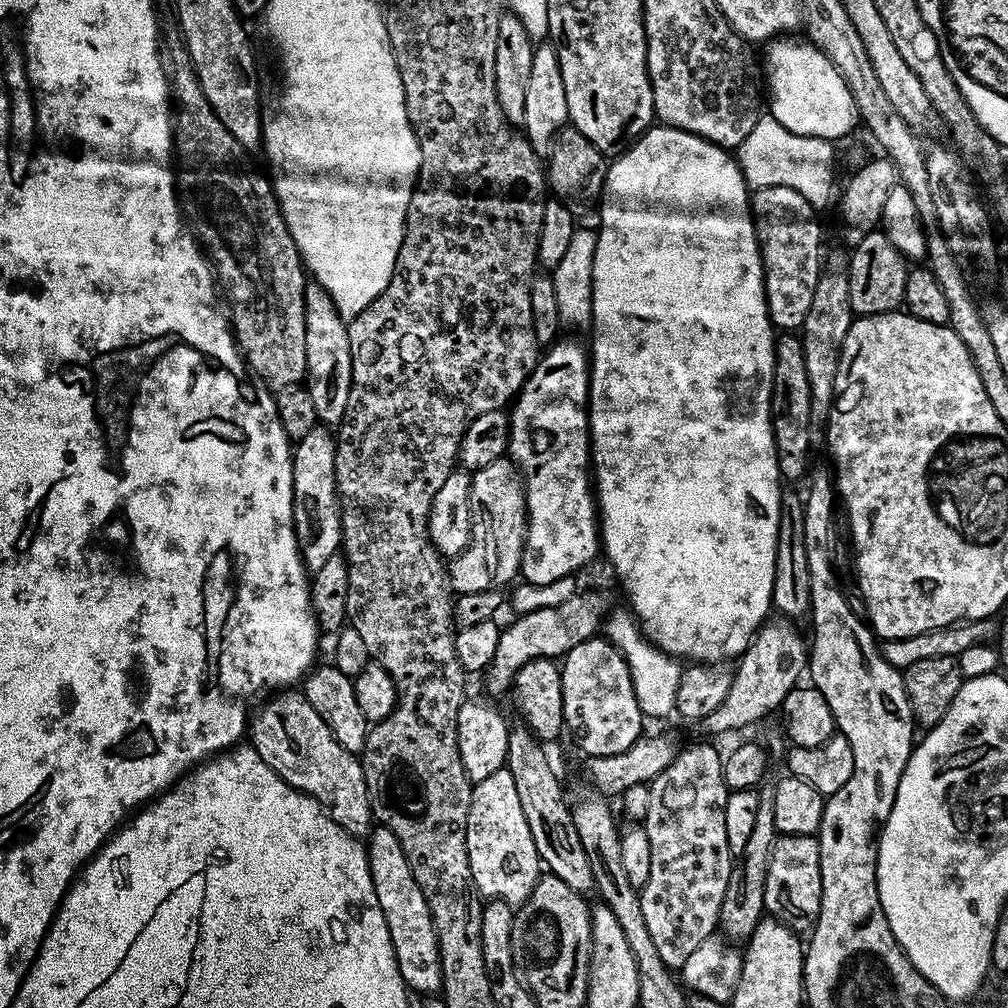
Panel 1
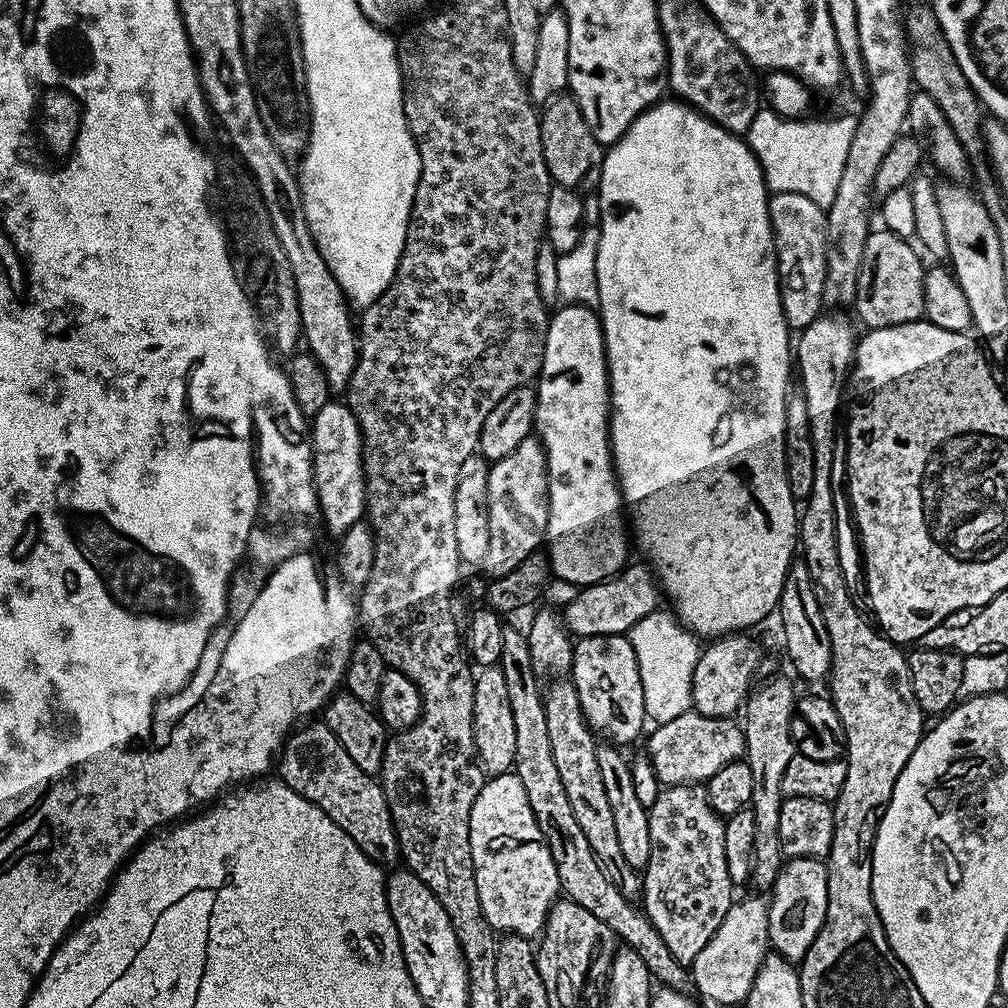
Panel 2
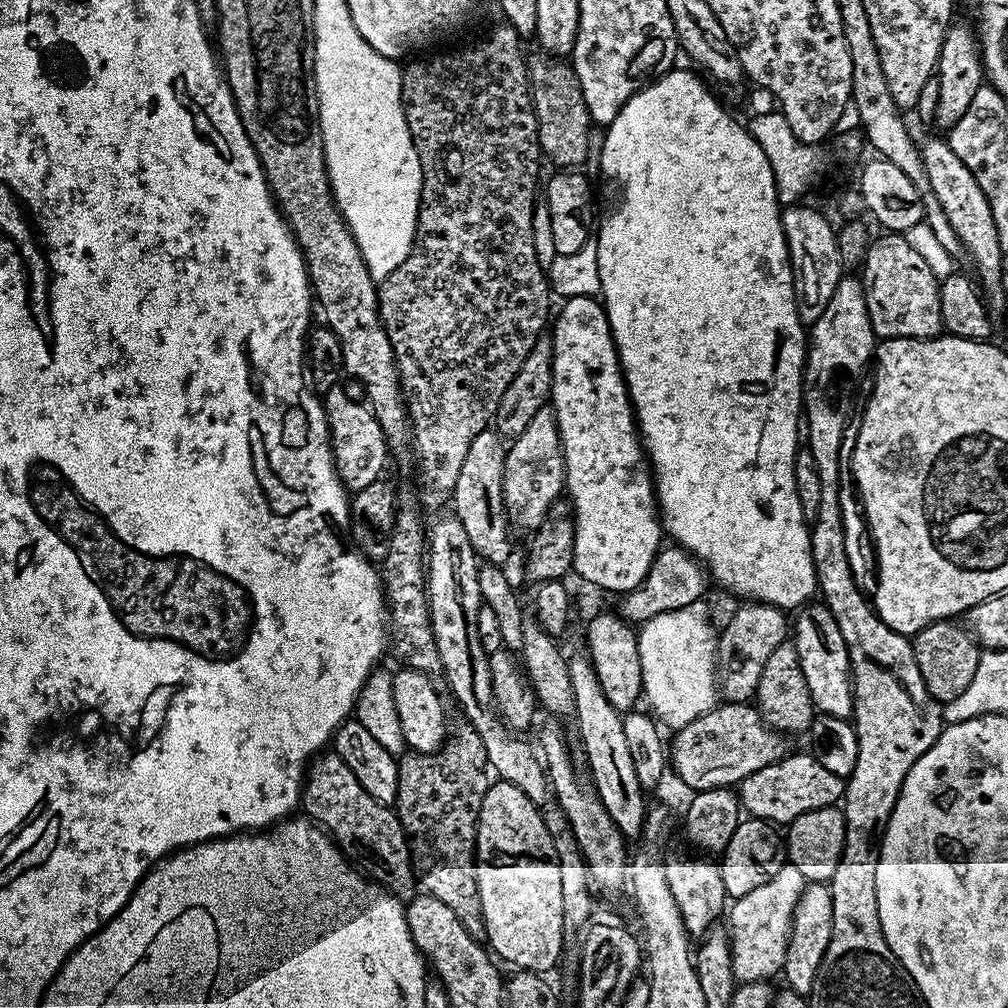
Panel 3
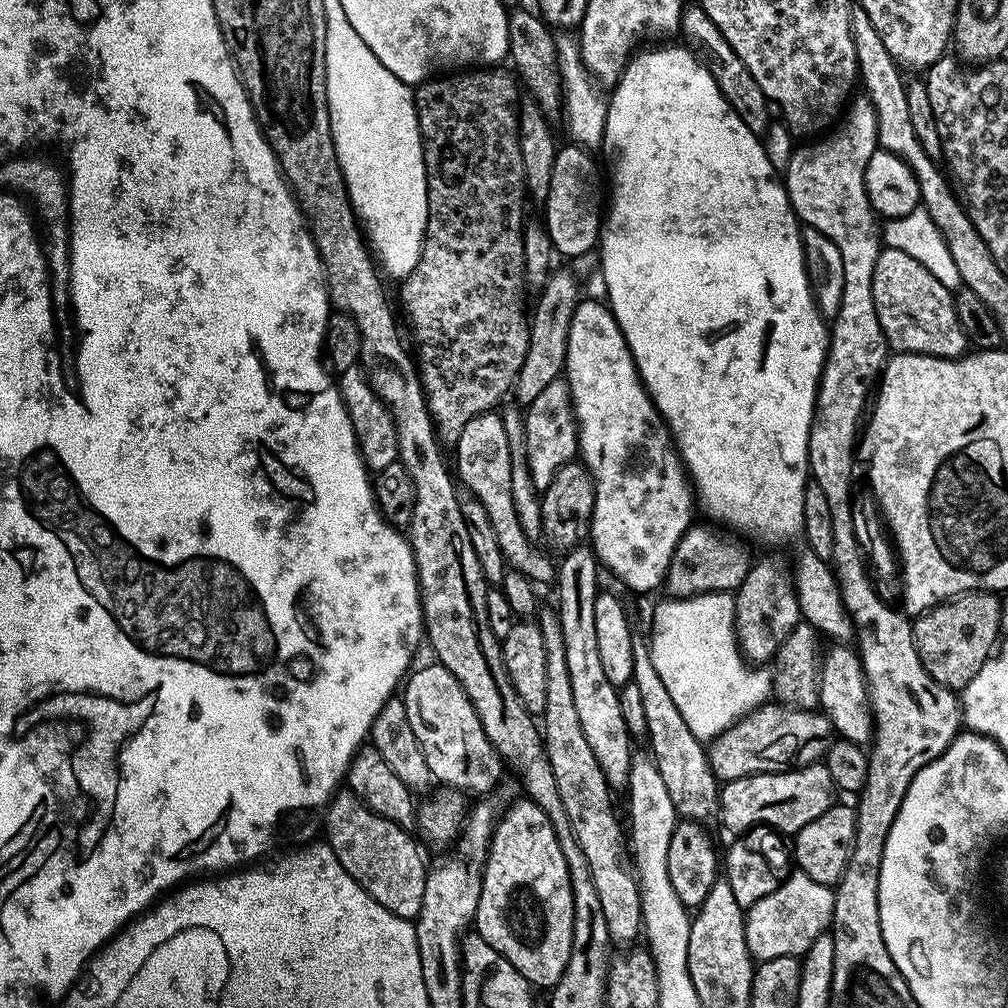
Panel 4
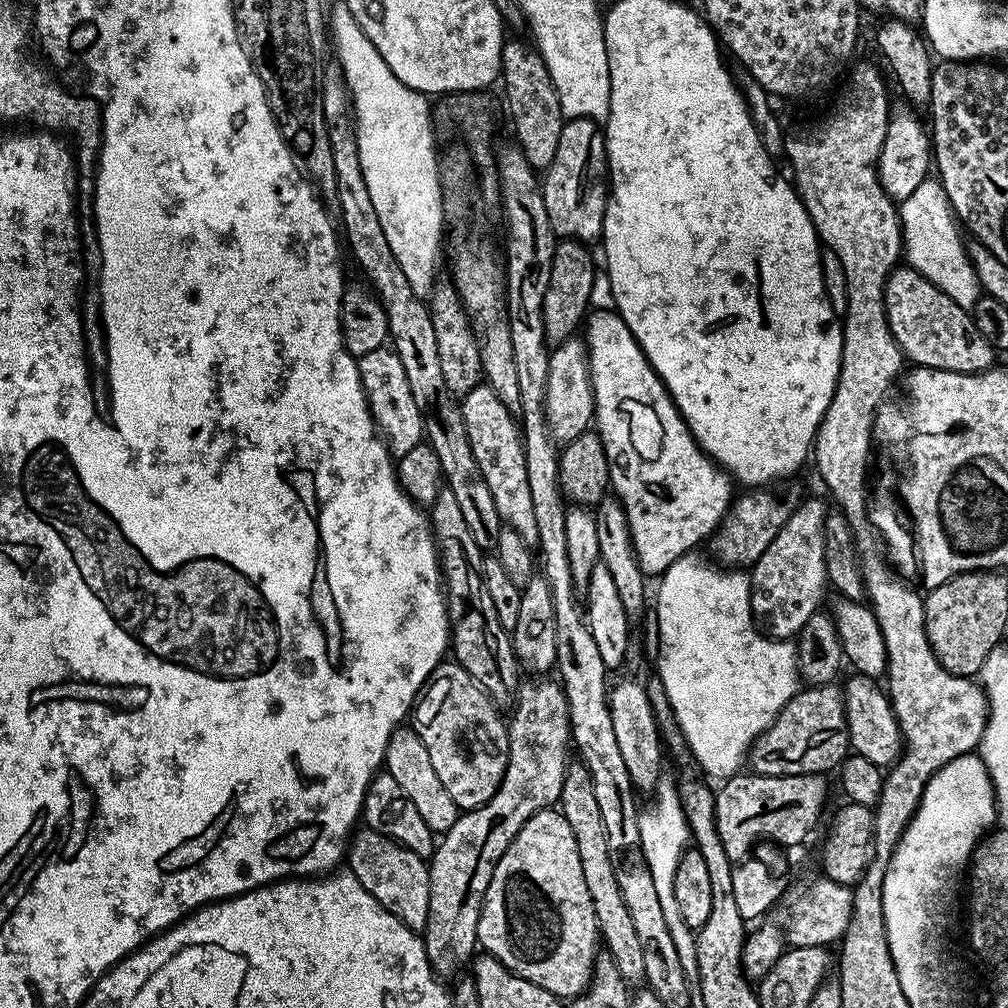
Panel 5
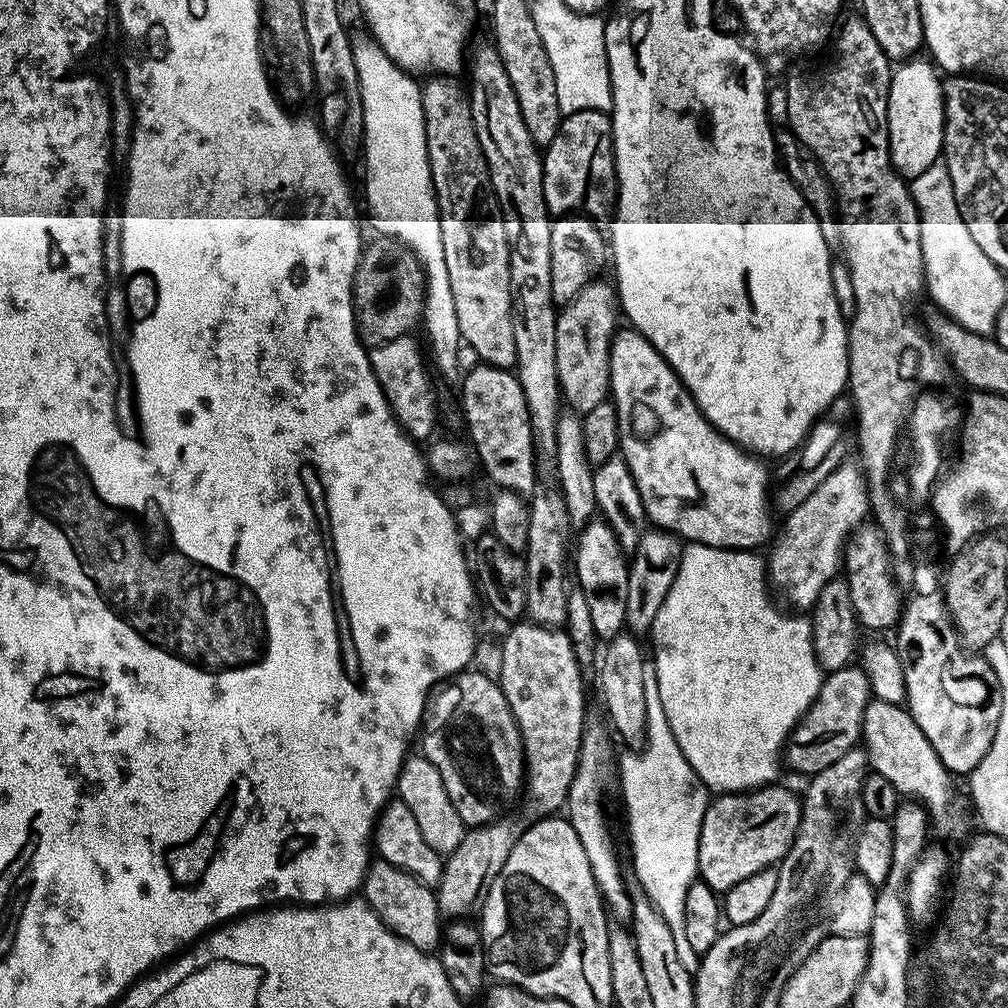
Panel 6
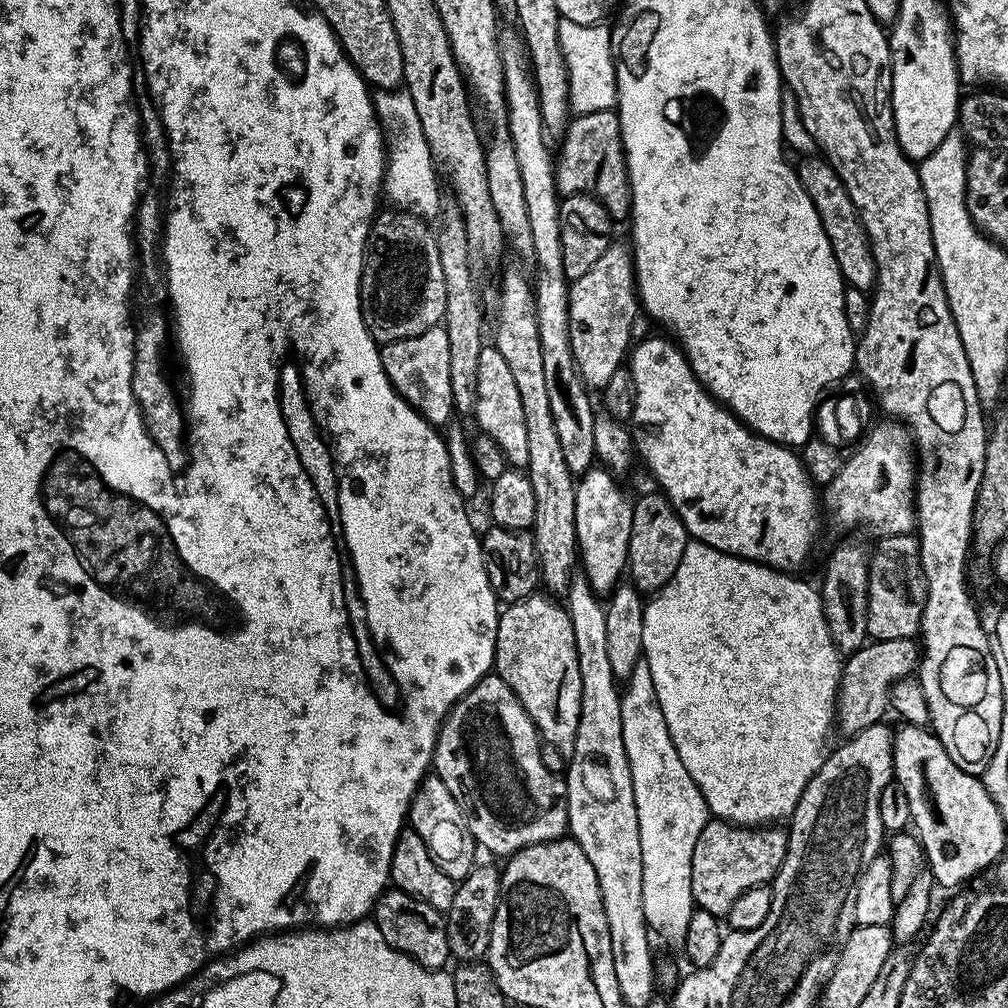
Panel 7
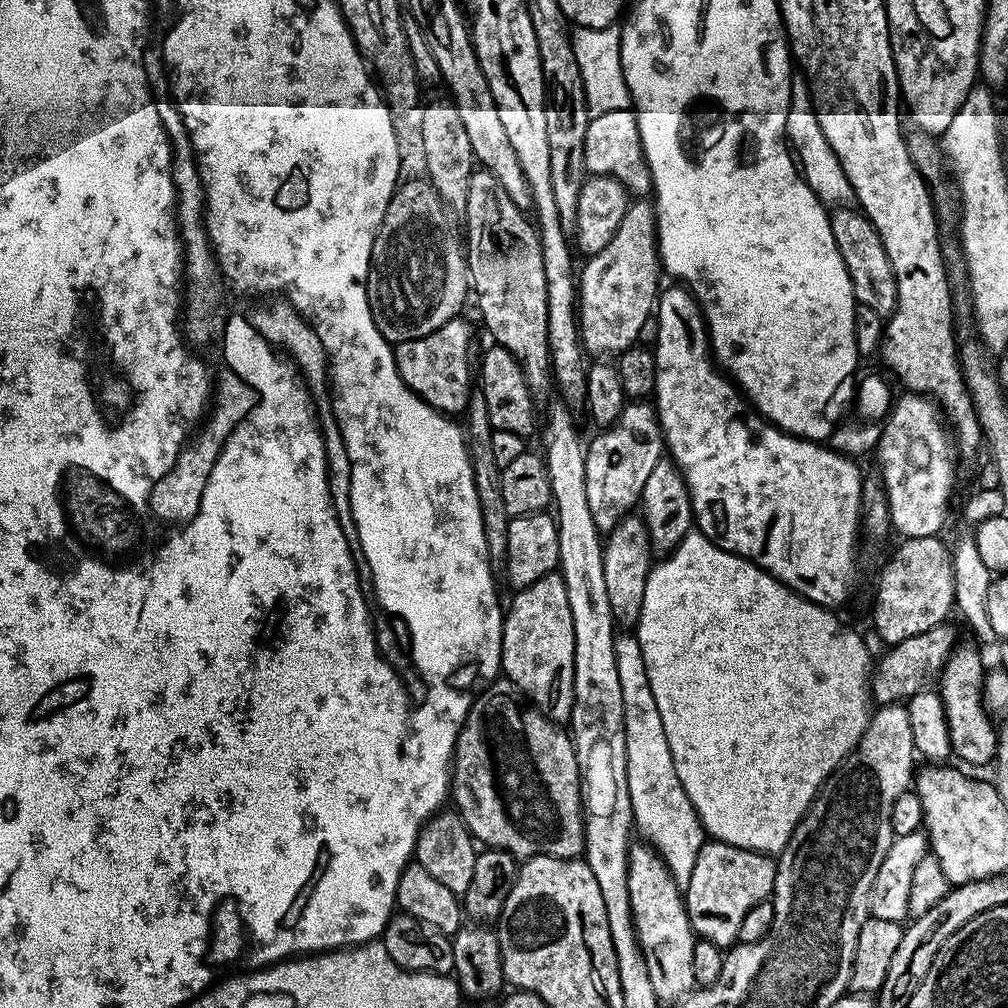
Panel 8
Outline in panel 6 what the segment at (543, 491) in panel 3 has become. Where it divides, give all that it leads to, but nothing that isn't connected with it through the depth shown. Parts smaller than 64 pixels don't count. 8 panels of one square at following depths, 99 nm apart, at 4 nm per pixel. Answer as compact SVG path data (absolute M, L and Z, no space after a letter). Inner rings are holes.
M597 278L586 286L569 304L559 309L556 317L558 334L558 382L565 405L573 413L583 414L594 410L603 400L609 399L610 350L612 338L618 331L618 297L616 289L604 278Z

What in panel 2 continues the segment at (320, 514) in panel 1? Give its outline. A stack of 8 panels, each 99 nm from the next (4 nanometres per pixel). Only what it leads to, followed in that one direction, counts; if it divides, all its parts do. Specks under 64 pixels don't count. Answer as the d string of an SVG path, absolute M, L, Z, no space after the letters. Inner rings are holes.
M329 402L318 409L311 417L312 424L312 484L316 487L316 500L320 503L320 512L324 515L324 524L340 538L344 532L365 515L364 506L364 445L360 438L360 427L347 403Z

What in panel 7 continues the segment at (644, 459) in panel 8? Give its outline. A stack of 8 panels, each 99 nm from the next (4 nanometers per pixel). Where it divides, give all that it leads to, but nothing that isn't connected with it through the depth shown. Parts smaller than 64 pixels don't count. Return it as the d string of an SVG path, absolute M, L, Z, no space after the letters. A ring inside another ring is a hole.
M603 466L589 468L576 480L574 522L578 560L584 579L597 594L611 594L621 583L628 566L633 501L630 496L628 500L616 480L619 479Z

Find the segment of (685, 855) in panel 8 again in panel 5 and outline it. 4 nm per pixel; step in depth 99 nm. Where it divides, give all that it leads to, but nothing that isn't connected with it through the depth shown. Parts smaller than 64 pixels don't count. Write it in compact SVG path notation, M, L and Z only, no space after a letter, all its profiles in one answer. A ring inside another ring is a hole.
M661 779L651 797L652 805L640 814L640 841L646 854L646 866L650 870L650 878L654 878L654 887L662 905L662 914L666 914L666 926L670 926L670 938L674 938L674 947L678 953L678 962L682 962L682 974L686 974L689 989L696 990L700 986L698 974L698 954L696 953L696 932L682 922L678 914L678 906L674 902L674 870L678 870L678 862L682 854L690 847L690 833L686 814L682 810L680 793L677 785Z

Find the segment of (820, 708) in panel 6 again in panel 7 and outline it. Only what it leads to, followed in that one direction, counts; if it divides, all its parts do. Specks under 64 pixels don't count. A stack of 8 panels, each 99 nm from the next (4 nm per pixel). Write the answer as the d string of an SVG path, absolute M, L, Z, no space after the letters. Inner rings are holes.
M890 638L889 640L878 640L869 642L857 652L851 653L843 661L840 670L840 689L836 691L836 724L844 731L845 737L856 736L866 726L874 726L885 719L884 711L889 711L890 705L888 695L892 693L892 687L902 678L913 675L917 671L918 661L922 655L915 639Z

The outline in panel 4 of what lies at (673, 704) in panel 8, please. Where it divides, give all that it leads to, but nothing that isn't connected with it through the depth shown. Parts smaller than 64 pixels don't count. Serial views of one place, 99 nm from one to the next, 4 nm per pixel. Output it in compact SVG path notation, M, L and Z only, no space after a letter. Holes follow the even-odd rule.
M707 592L701 596L682 596L679 598L664 598L664 601L652 612L652 636L650 635L650 647L652 650L652 661L654 670L658 670L658 678L662 678L662 683L666 685L666 690L670 690L670 698L674 698L674 706L686 718L686 726L690 726L690 734L694 734L701 742L711 742L720 736L732 724L737 724L740 719L748 713L761 708L769 703L772 696L772 674L767 667L753 666L745 660L743 652L740 651L739 644L736 643L736 598L731 592Z

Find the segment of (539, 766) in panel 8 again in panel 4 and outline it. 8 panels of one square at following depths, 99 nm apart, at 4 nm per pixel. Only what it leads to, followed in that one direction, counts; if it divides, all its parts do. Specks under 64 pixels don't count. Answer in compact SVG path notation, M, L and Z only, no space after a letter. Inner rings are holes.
M439 662L431 663L417 672L415 669L402 688L406 718L410 718L414 738L418 738L422 746L426 766L430 766L433 781L441 785L469 793L491 793L500 780L502 757L493 748L490 738L486 738L486 730L482 730L482 722L478 722L478 714L470 698L466 698L458 678Z

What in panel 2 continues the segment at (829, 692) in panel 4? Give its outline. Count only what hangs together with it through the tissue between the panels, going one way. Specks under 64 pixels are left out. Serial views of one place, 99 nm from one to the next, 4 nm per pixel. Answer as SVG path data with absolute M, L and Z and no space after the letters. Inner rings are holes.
M802 558L793 559L788 568L786 582L782 586L782 594L778 605L778 617L784 627L784 648L788 651L788 660L796 667L796 672L804 680L820 680L832 671L832 651L830 650L830 634L826 630L826 622L822 622L822 610L818 610L818 598L814 598L814 586L810 582L810 570Z

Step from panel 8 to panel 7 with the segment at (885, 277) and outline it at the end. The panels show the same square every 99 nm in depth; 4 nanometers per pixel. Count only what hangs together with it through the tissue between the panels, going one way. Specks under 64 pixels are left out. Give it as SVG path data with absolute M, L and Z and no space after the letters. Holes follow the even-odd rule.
M808 154L801 160L804 161L795 165L796 177L800 179L800 185L804 187L806 194L810 194L810 202L814 202L814 210L818 210L822 230L826 230L826 238L830 238L830 246L834 250L840 275L843 276L847 287L867 293L876 282L876 263L858 210L842 178L836 172L836 167L829 164L823 155Z

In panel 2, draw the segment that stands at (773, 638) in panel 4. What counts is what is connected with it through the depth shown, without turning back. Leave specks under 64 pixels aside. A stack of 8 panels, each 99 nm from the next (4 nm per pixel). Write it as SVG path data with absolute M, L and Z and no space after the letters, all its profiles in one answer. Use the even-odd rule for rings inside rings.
M729 634L713 639L709 648L701 651L694 666L692 679L692 708L706 718L735 717L741 711L757 675L762 659L760 648L748 634Z

